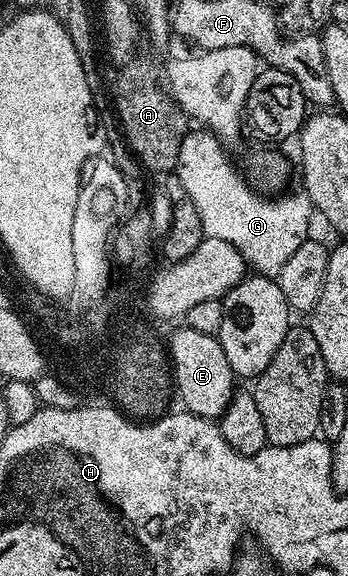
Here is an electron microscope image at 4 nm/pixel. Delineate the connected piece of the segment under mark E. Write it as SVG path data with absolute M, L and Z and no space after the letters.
M180 327L167 341L167 352L173 367L175 393L188 412L196 417L210 419L220 418L231 403L235 392L235 374L231 363L227 363L227 355L223 355L223 347L217 337L203 335L203 331L195 331L188 327Z

